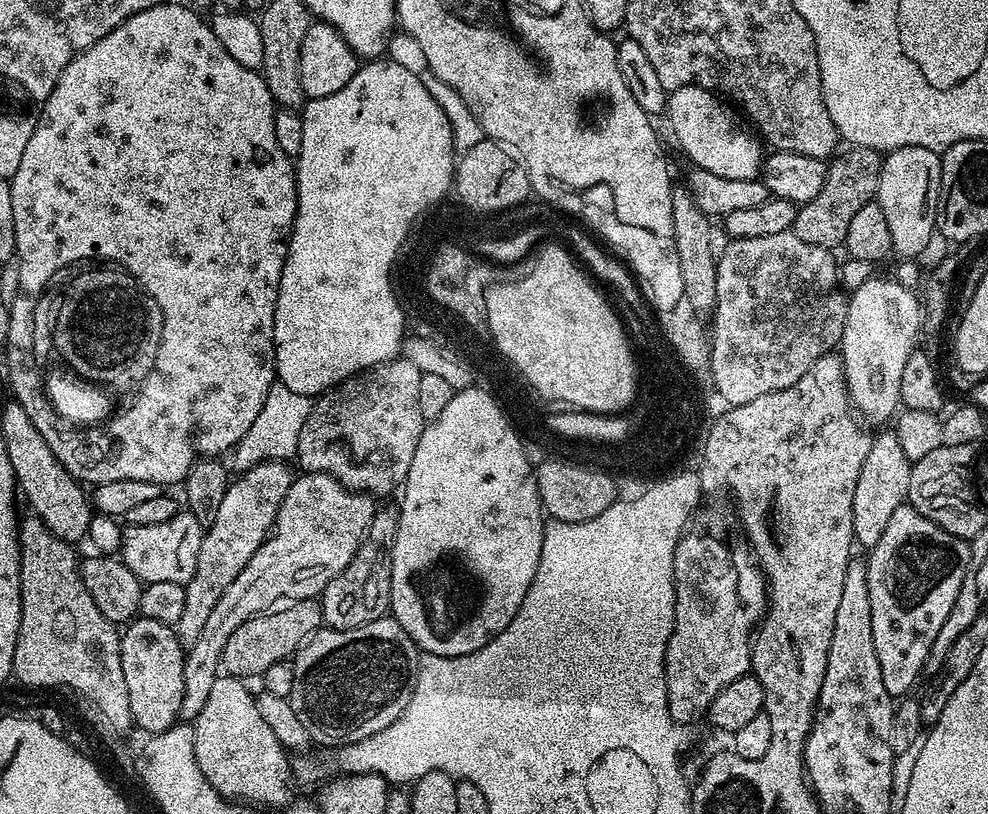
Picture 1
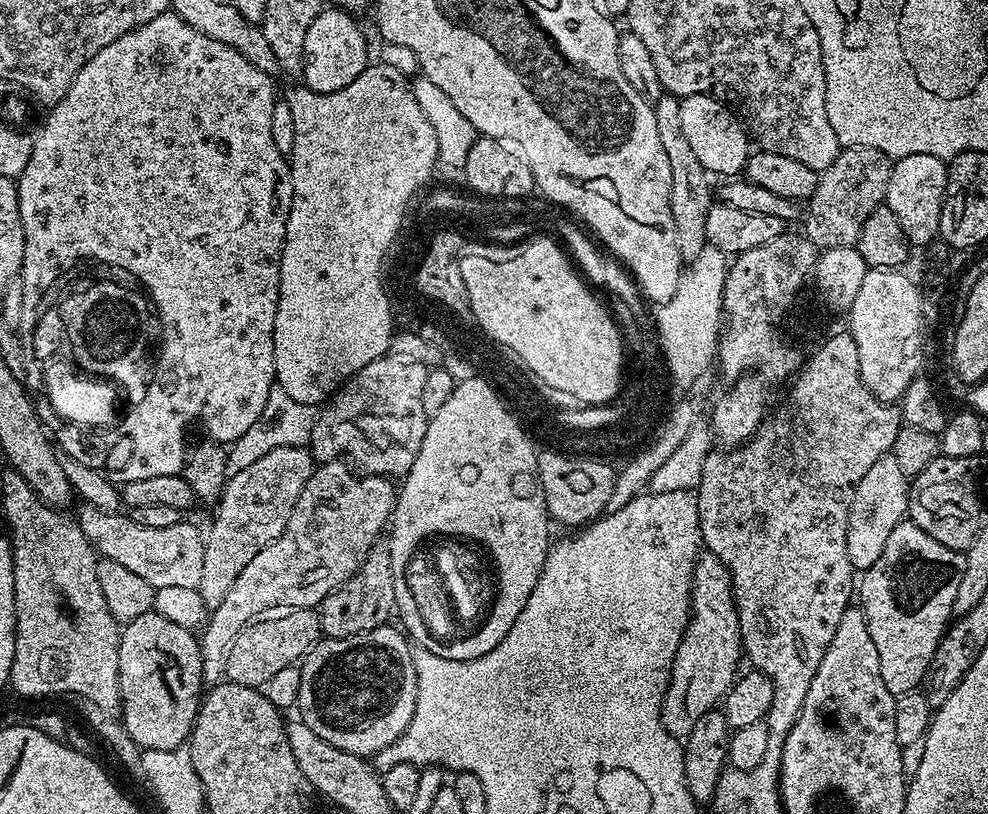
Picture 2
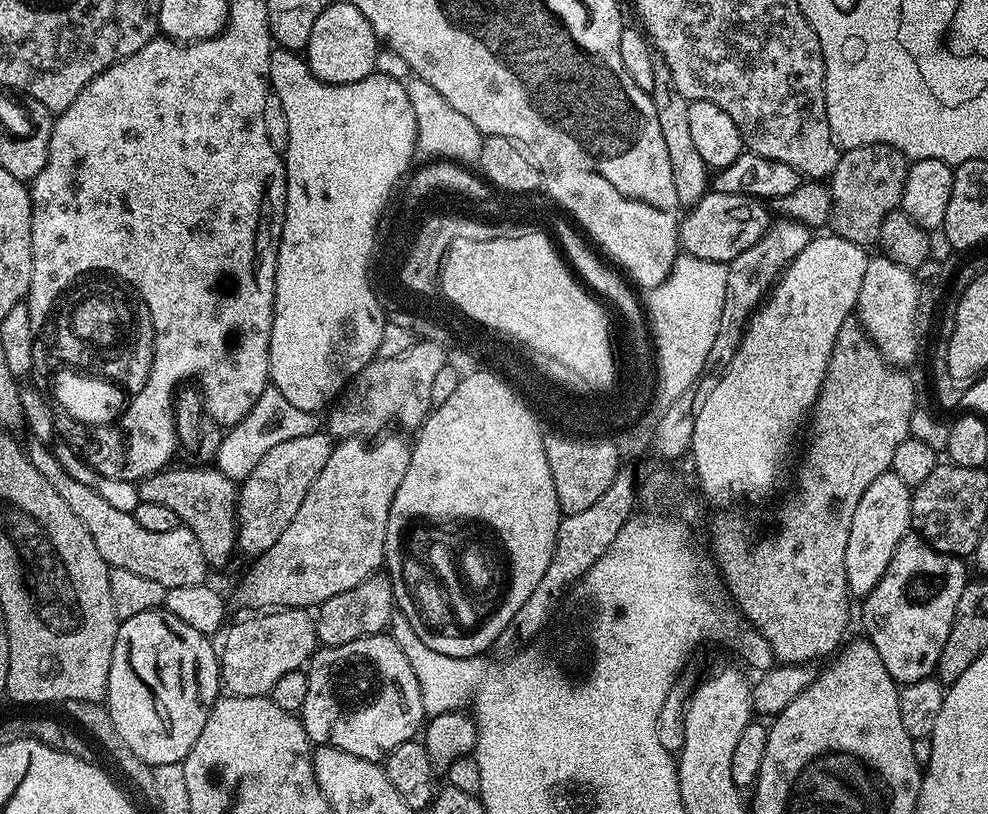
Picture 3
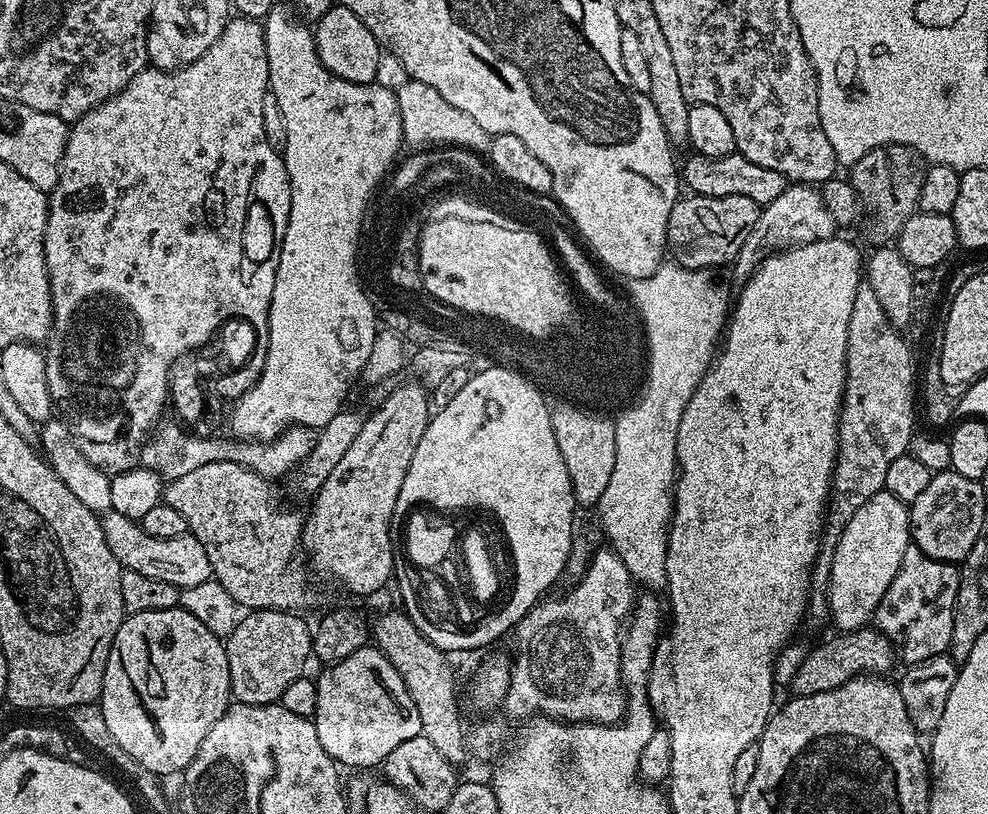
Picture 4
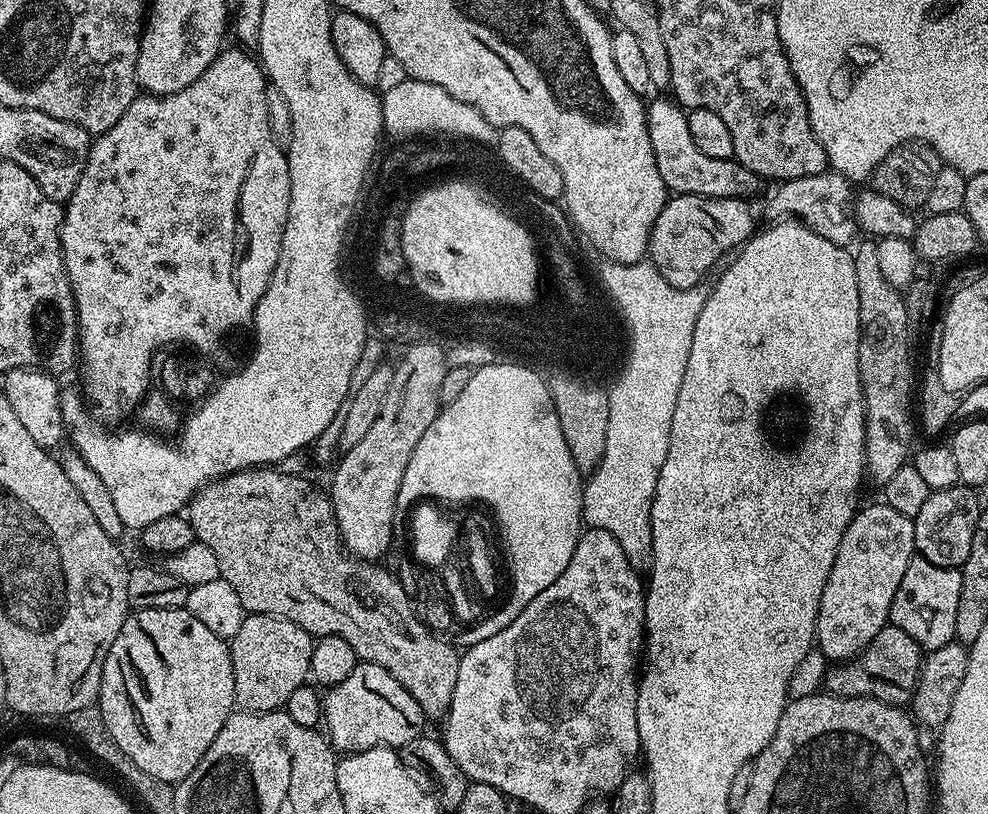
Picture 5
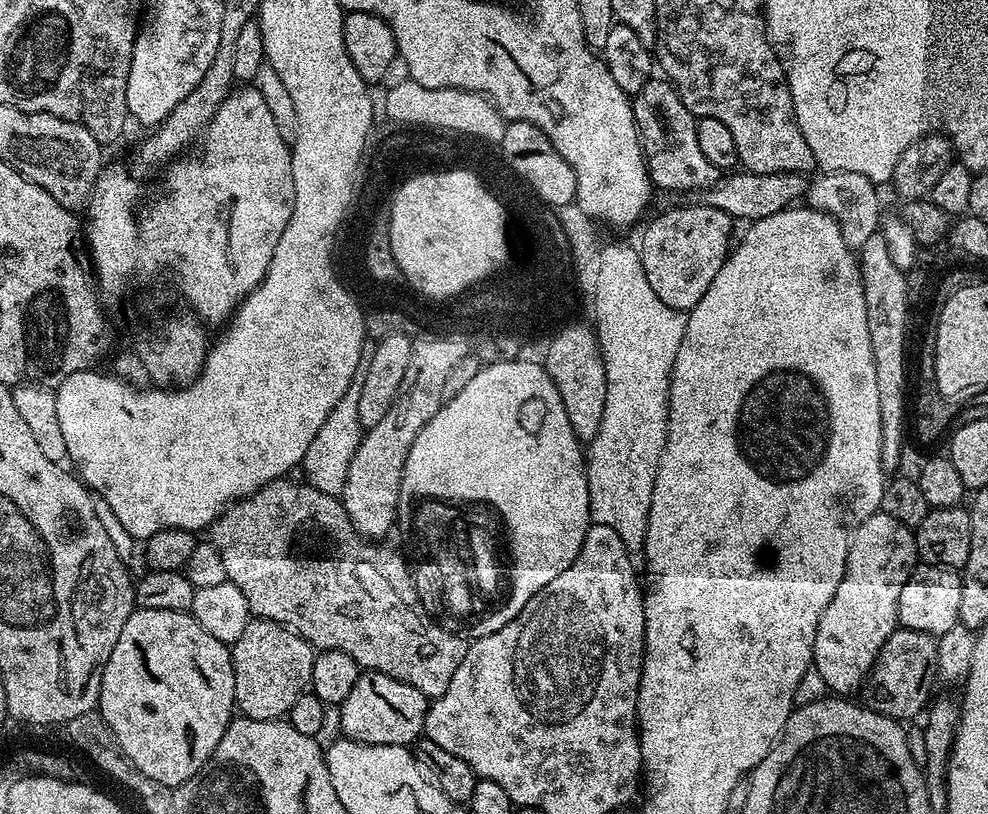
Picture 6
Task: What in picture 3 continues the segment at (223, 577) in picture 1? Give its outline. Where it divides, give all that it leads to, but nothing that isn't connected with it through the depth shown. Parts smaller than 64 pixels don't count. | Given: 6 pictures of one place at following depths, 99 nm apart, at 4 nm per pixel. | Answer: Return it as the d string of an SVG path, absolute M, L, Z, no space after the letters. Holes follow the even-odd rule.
M327 431L302 434L302 438L290 438L290 442L274 446L274 450L250 470L236 493L236 543L241 553L244 551L248 558L255 558L278 542L282 530L294 522L294 514L298 514L302 498L306 498L310 486L314 486L314 478L322 474L322 466L326 466L333 447L333 437Z

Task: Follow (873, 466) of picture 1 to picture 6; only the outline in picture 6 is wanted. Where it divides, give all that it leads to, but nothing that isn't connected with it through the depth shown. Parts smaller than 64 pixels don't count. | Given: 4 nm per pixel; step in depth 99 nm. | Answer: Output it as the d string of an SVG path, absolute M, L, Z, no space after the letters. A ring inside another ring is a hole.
M881 510L852 531L844 577L842 582L838 582L834 598L830 598L830 606L826 606L826 610L822 610L822 618L818 618L818 634L814 638L812 651L812 664L818 674L822 674L829 693L852 694L848 692L861 691L864 679L874 666L886 638L890 638L890 634L898 627L898 598L902 594L902 586L906 586L916 567L916 533L898 522L898 518L890 518L890 514Z

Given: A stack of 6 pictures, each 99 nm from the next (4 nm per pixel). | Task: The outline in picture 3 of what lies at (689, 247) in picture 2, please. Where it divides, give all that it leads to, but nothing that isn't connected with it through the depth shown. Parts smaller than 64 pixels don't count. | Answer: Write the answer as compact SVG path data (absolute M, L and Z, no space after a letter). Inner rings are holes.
M663 62L654 66L654 86L650 95L654 102L658 126L662 129L662 139L666 142L670 174L674 174L674 190L678 194L681 209L687 210L694 207L710 188L709 166L702 162L702 154L698 154L690 134L690 101L678 94L678 86L674 86L674 78L670 78L670 70Z

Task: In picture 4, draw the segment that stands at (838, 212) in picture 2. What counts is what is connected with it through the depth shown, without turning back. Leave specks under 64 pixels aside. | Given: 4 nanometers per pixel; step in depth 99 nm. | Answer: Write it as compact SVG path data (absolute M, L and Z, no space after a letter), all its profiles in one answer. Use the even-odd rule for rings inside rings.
M883 144L858 158L858 162L851 165L850 183L858 194L861 205L872 211L872 217L868 220L868 240L872 246L888 246L895 241L900 232L900 227L916 213L920 206L920 195L922 194L922 182L926 171L925 161L912 148L904 144Z

